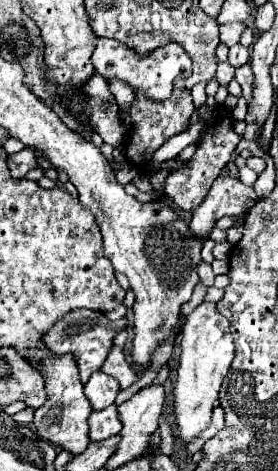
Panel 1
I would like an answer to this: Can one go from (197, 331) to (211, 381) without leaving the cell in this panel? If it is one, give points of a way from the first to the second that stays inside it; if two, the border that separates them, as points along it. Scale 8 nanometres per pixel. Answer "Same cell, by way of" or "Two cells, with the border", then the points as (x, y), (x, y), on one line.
Same cell, by way of (206, 364)

